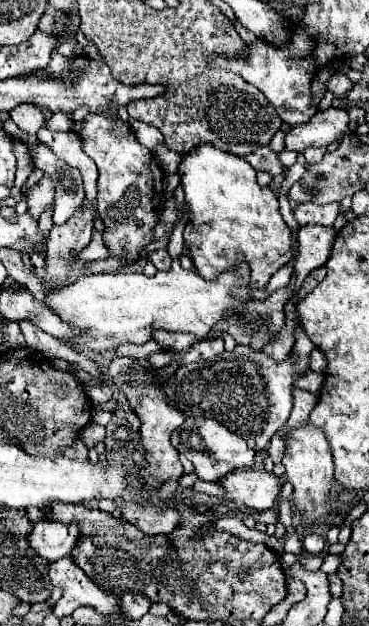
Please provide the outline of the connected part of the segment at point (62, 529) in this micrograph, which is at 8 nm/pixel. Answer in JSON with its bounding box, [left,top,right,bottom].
[28,520,80,562]

